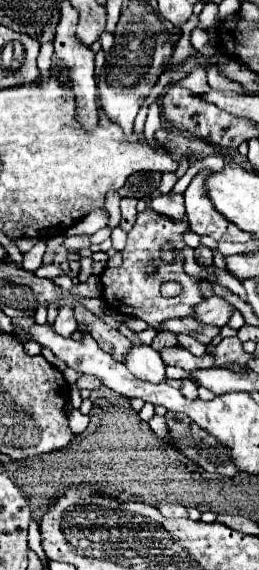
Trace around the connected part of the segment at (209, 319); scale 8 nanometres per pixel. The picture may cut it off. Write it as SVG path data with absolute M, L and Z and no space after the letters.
M211 296L207 298L205 302L201 302L197 308L195 308L195 320L203 322L203 324L213 324L213 326L225 326L231 318L231 312L233 312L233 304L227 302L225 298L219 298L219 296Z

